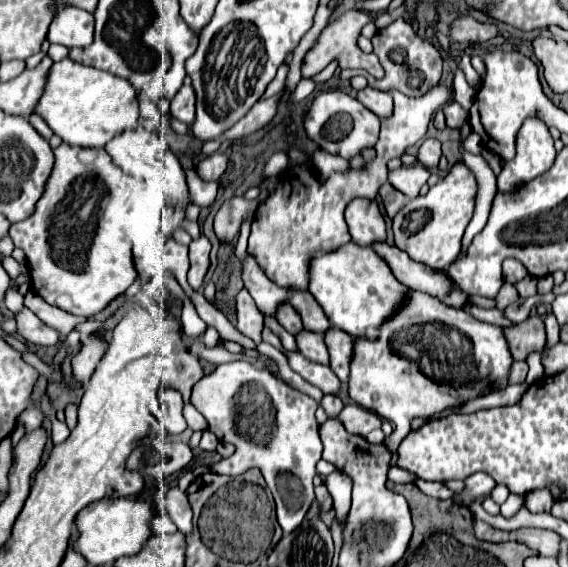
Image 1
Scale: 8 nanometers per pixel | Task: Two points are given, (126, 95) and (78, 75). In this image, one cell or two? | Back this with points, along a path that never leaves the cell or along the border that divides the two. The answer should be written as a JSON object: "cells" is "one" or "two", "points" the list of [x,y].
{"cells":"one","points":[[107,90]]}

